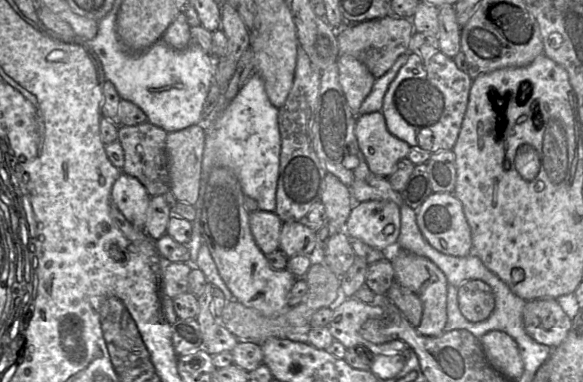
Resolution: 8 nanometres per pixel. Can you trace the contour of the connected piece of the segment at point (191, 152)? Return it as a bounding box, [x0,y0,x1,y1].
[167,123,205,205]

